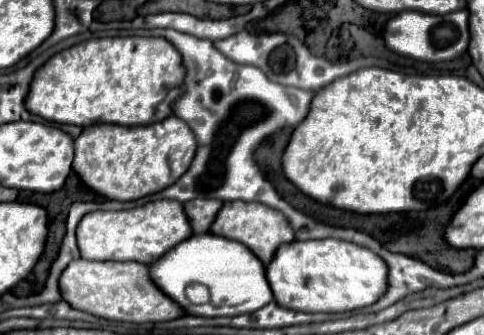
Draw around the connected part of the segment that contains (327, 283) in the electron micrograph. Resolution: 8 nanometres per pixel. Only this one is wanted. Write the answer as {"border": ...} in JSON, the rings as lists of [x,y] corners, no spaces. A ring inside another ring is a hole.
{"border":[[[313,239],[281,245],[267,265],[267,281],[275,303],[303,313],[345,313],[373,305],[385,293],[387,265],[373,251],[341,241]]]}

